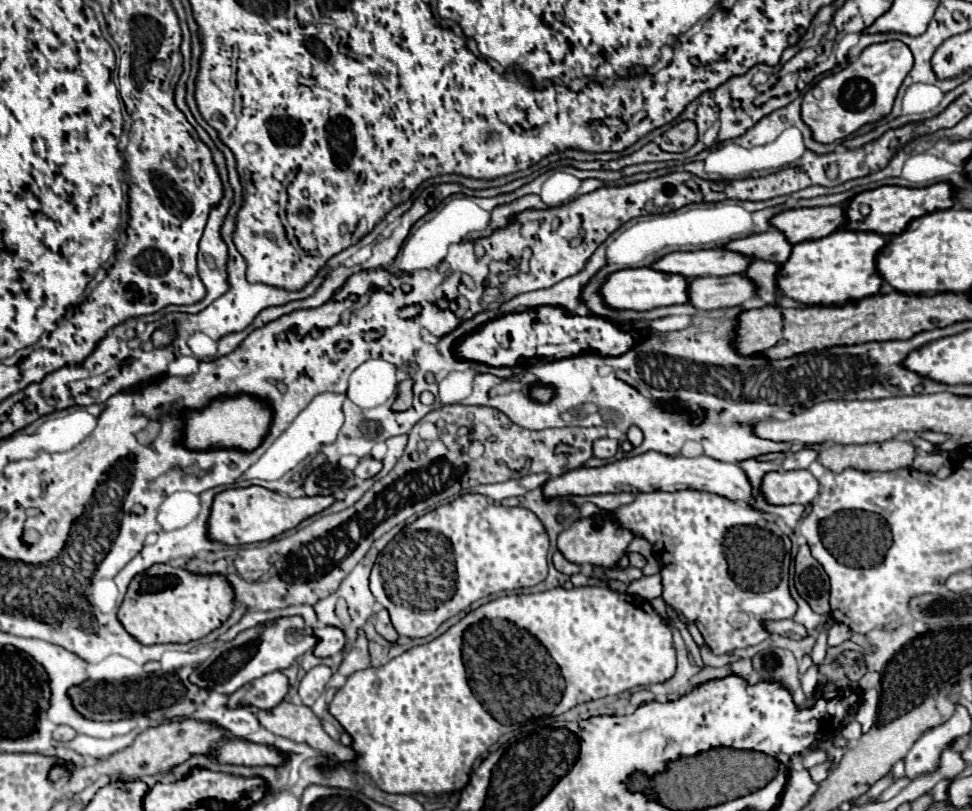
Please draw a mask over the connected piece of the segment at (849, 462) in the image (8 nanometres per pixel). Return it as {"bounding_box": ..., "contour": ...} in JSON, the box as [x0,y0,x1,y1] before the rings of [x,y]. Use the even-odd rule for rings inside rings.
{"bounding_box":[819,439,917,473],"contour":[[[889,439],[869,445],[831,445],[819,451],[819,461],[835,473],[849,467],[859,471],[895,471],[911,467],[915,455],[917,451],[911,443]]]}

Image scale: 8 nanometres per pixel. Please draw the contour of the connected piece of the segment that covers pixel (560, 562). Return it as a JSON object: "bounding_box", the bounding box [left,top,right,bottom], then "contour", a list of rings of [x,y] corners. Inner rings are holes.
{"bounding_box":[553,551,581,575],"contour":[[[559,551],[553,555],[553,565],[555,565],[561,573],[565,573],[565,575],[573,575],[573,573],[579,573],[579,571],[581,571],[581,567],[579,567],[579,565],[575,565],[575,563],[567,561]]]}

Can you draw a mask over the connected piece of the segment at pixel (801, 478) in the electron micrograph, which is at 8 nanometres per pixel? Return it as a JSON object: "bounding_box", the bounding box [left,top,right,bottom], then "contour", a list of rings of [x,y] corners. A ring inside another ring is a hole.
{"bounding_box":[761,471,819,505],"contour":[[[771,471],[761,479],[761,495],[769,505],[809,505],[819,495],[819,483],[809,471]]]}

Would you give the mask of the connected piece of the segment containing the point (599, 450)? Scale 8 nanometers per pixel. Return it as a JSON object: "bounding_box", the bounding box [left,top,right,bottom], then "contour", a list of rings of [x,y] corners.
{"bounding_box":[593,439,619,459],"contour":[[[597,439],[597,443],[593,443],[593,457],[599,457],[599,459],[609,459],[617,453],[619,449],[619,441],[615,439]]]}

